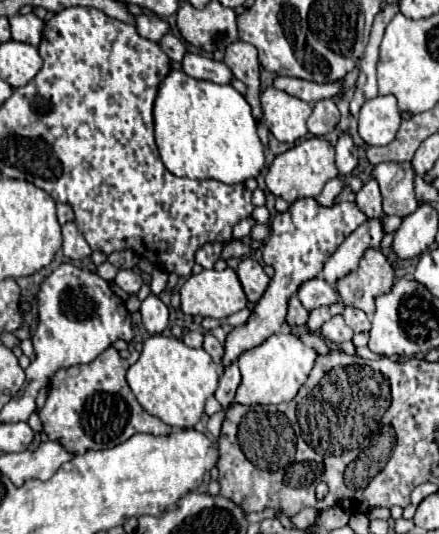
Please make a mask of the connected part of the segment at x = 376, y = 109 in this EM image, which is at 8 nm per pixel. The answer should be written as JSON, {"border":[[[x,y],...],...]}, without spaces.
{"border":[[[377,96],[367,100],[359,112],[359,136],[369,146],[387,146],[401,126],[397,98]]]}

